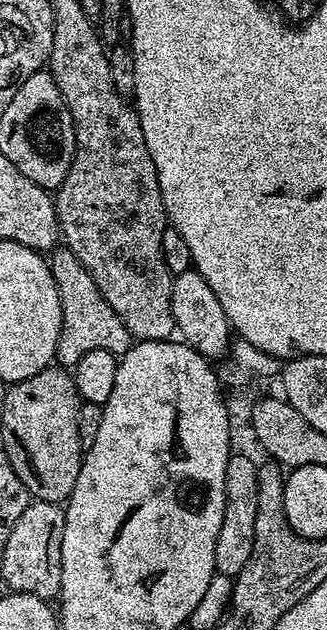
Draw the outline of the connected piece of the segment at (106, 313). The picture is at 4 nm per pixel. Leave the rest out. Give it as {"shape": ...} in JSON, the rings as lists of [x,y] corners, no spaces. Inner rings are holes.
{"shape":[[[59,245],[50,252],[49,266],[53,273],[53,281],[57,285],[57,293],[61,301],[61,333],[57,337],[55,363],[64,369],[74,368],[85,353],[93,353],[93,349],[105,349],[116,357],[121,357],[131,348],[133,337],[129,329],[113,313],[113,305],[105,301],[101,289],[97,289],[95,279],[81,265],[81,261],[65,245]]]}

